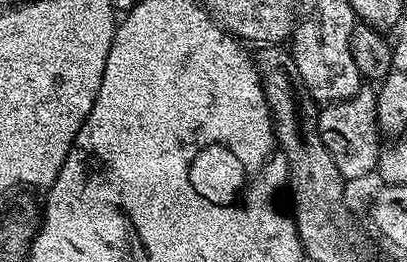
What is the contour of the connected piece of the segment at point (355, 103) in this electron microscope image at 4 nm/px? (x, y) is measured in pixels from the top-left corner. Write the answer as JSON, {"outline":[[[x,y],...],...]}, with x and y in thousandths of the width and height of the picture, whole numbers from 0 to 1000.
{"outline":[[[889,332],[862,378],[796,405],[779,439],[779,496],[794,531],[794,561],[803,561],[813,607],[823,607],[823,637],[833,637],[833,668],[850,695],[877,691],[929,641],[941,580],[941,511],[926,489],[926,363],[914,336]]]}

